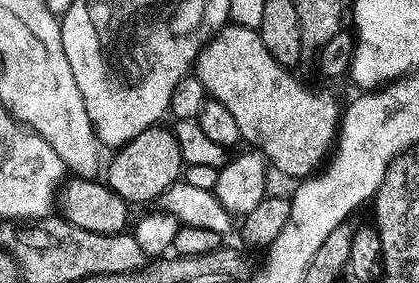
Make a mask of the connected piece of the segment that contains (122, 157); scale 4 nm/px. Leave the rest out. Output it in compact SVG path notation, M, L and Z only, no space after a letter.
M158 124L143 132L137 139L131 140L116 151L117 162L108 163L109 178L107 185L123 201L130 204L136 202L151 202L161 200L173 185L182 181L183 171L186 169L183 152L180 150L179 140L174 131Z

